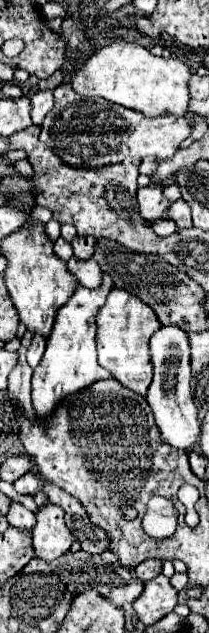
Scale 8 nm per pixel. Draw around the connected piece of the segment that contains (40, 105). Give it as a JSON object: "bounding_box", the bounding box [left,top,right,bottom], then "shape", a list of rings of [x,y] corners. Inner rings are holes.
{"bounding_box":[31,90,54,126],"shape":[[[50,90],[40,91],[31,97],[31,118],[35,126],[41,126],[45,114],[54,106],[53,92]]]}

